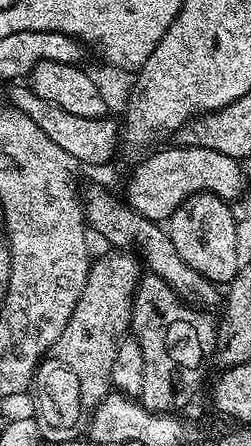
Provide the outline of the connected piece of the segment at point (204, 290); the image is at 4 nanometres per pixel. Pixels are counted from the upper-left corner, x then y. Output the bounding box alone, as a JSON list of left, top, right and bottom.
[81,187,221,309]

